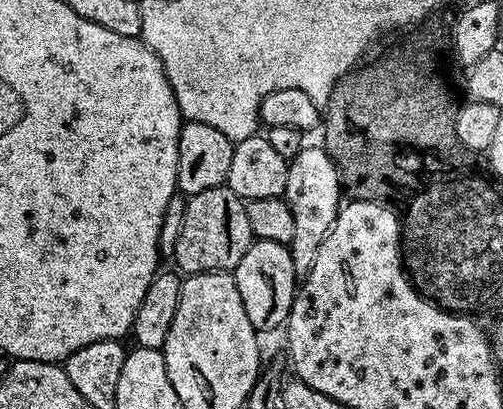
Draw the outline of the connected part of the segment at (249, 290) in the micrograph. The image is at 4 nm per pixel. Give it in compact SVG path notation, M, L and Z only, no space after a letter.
M252 240L249 251L245 251L241 263L237 263L233 270L233 276L237 292L241 294L245 315L249 315L249 323L253 323L256 331L286 326L297 292L293 255L286 244Z

